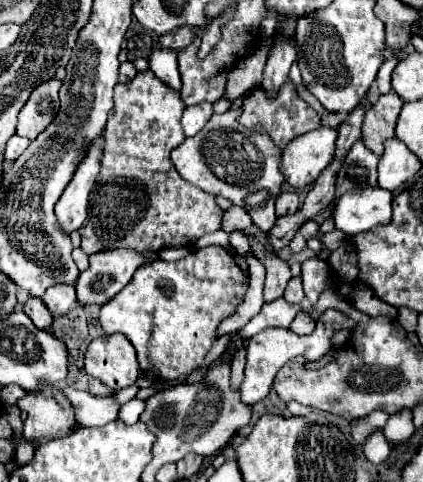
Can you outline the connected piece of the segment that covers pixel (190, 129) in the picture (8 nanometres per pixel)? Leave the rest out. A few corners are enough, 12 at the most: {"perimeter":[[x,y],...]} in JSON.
{"perimeter":[[210,102],[188,106],[182,116],[184,134],[196,136],[214,110]]}

